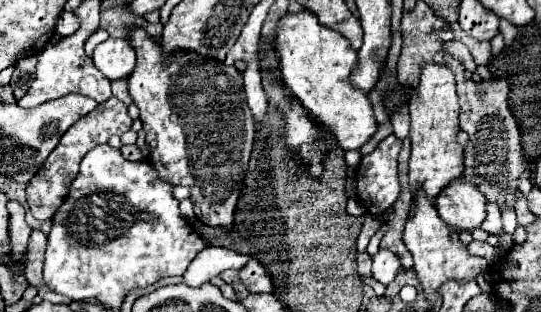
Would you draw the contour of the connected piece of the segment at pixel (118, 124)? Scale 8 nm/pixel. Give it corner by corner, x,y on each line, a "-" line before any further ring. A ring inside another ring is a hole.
110,97
108,101
100,103
94,111
90,111
88,115
84,115
82,119
78,119
60,139
60,143
56,145
56,149
50,153
50,157
46,159
46,163
42,165
42,169
34,175
34,179
26,185
26,199
28,199
28,207
32,211
32,215
40,221
44,219
52,219
54,211
58,209
58,203
62,203
72,179
78,175
78,167
82,157
94,149
96,145
102,145
108,141
108,137
112,135
122,135
132,127
132,119
128,115
126,105
116,99

